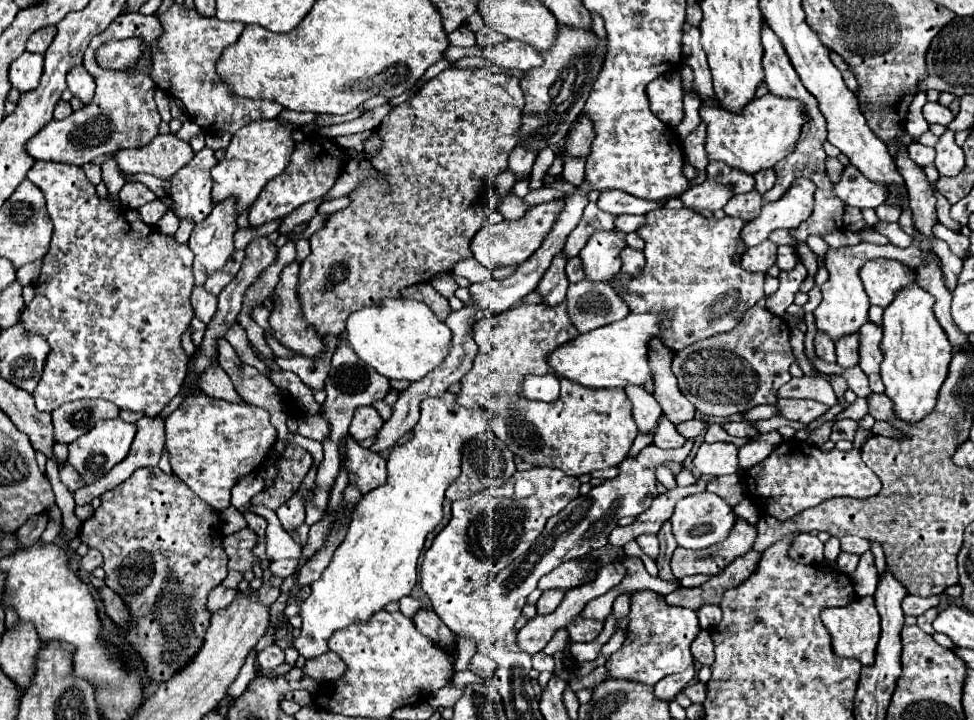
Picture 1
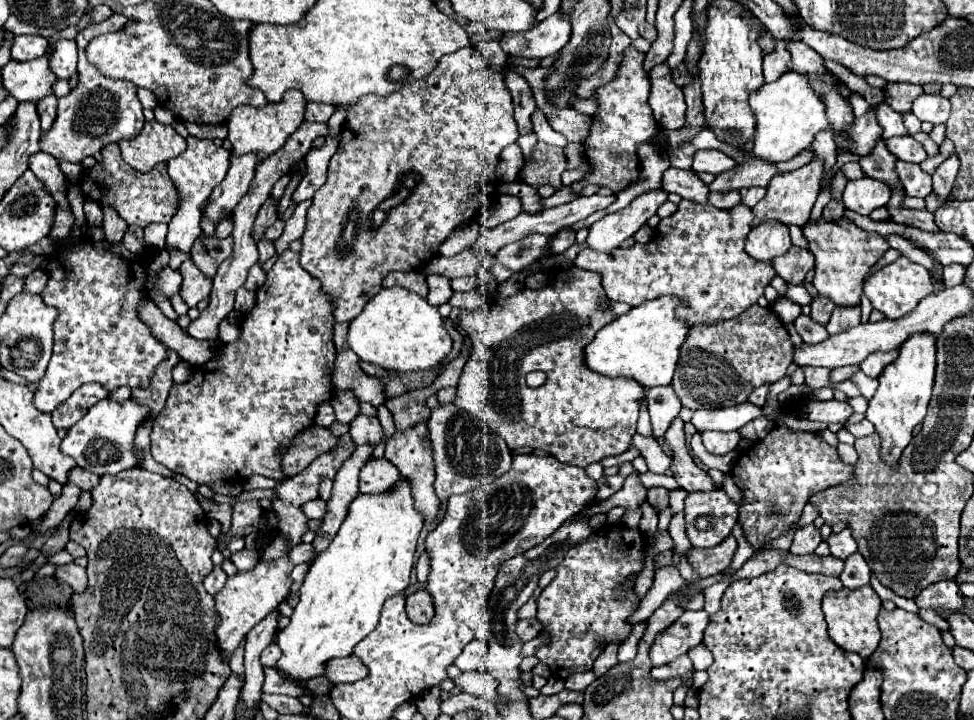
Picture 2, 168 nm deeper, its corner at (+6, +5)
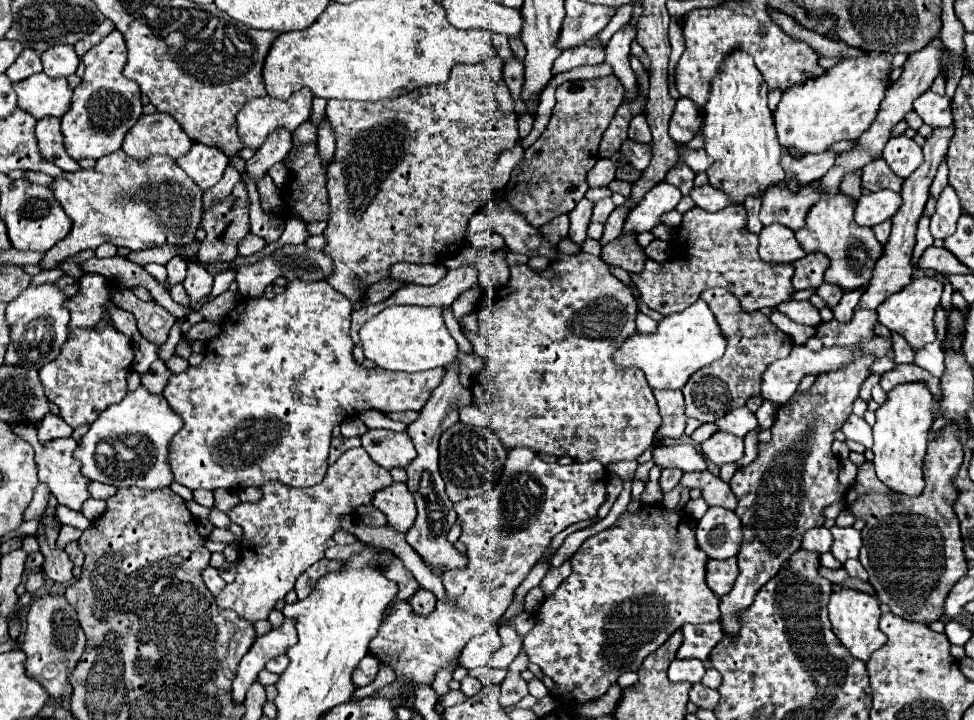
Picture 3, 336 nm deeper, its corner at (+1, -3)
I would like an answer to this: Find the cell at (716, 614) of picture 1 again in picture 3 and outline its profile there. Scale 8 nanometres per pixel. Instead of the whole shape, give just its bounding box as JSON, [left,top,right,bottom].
[737,430,759,466]

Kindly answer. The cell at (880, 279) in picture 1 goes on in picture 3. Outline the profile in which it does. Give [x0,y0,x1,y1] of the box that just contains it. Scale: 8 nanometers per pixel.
[877,278,943,350]

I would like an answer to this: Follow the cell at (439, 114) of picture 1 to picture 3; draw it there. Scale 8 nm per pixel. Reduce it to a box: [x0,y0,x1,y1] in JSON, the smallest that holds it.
[323,64,517,310]

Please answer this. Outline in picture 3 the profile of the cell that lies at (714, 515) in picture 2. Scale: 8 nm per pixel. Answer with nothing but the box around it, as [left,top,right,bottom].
[697,508,743,560]

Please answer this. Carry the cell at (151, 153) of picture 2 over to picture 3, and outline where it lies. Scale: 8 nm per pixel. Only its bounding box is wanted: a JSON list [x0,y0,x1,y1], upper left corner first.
[123,114,193,160]

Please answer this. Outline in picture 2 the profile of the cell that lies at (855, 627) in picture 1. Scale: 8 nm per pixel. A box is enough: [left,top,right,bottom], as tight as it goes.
[822,584,882,660]

